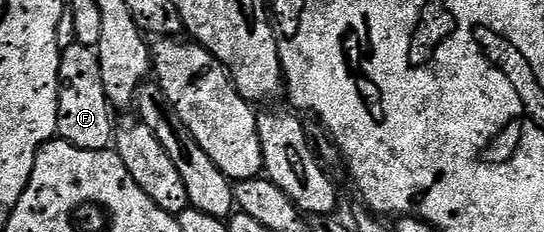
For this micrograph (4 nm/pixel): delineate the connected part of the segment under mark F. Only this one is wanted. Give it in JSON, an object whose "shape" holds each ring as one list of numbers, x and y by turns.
{"shape":[[76,44,62,50,59,58,58,136,82,149,107,149,117,136,117,124,111,118,111,109,113,105,105,91,98,48]]}

